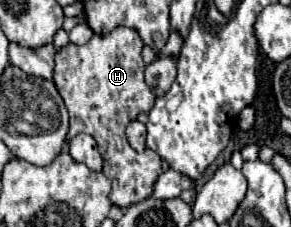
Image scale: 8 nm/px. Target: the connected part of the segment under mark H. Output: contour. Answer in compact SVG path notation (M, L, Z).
M117 26L109 36L91 38L83 46L69 44L55 54L53 82L69 110L69 130L83 130L95 138L103 156L103 174L113 182L109 200L119 208L127 208L153 196L157 172L163 172L161 158L155 152L139 154L125 138L125 126L135 120L139 112L151 110L155 100L151 88L143 80L143 46L137 30Z

